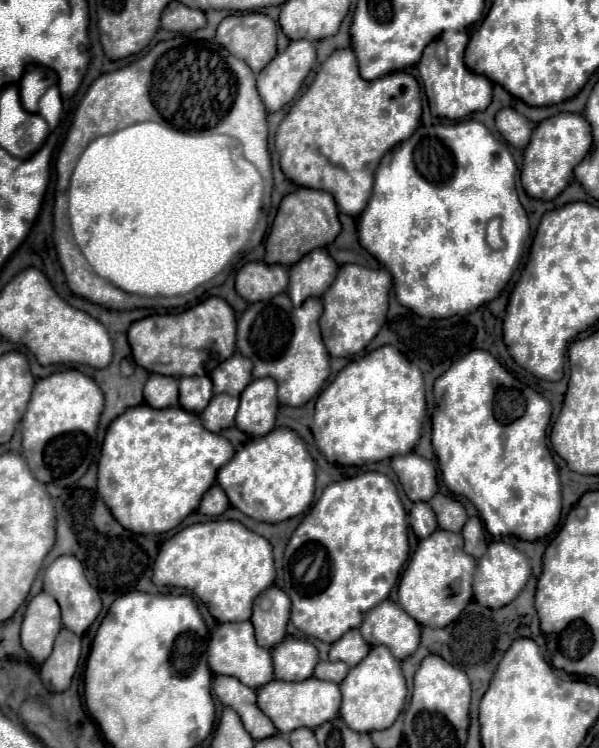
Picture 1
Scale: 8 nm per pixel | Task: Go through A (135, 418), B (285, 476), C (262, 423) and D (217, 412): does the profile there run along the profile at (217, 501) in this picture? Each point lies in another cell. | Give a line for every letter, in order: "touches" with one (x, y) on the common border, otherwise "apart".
A: touches (203, 496)
B: touches (224, 492)
C: apart
D: apart

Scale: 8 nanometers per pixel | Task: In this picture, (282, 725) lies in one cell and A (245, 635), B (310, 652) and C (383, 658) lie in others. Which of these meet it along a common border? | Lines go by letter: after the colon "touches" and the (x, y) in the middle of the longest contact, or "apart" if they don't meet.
A: touches (265, 684)
B: touches (293, 680)
C: touches (340, 699)

